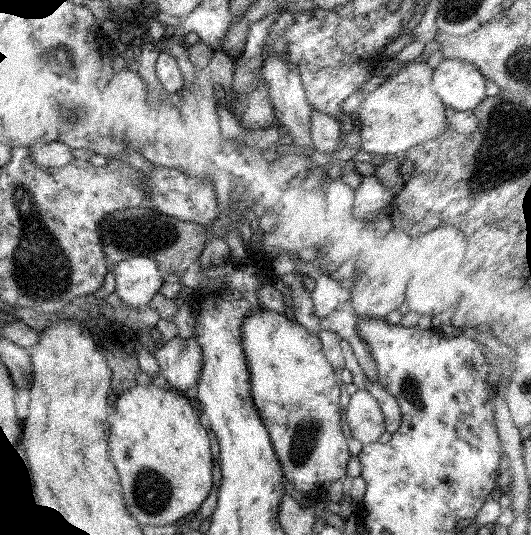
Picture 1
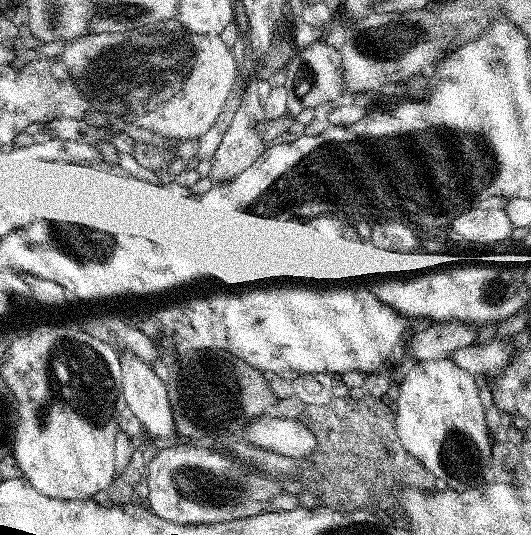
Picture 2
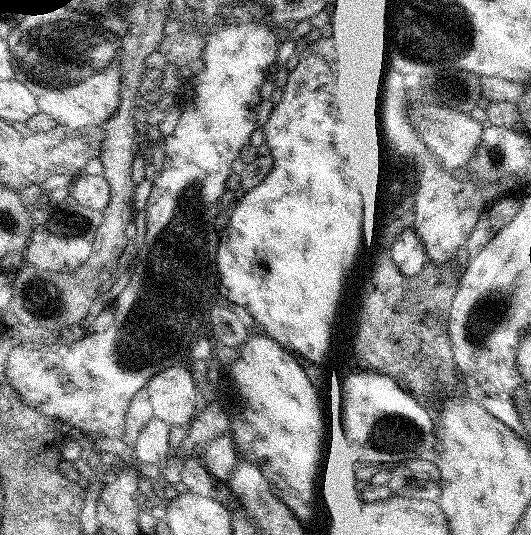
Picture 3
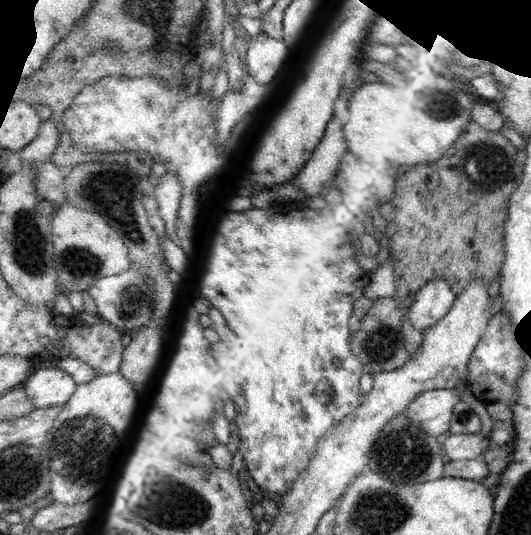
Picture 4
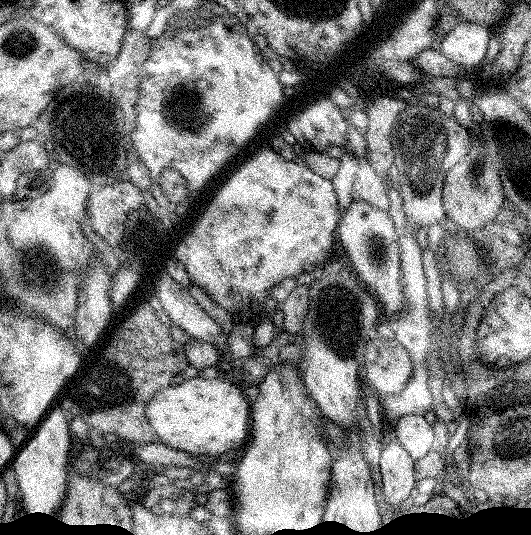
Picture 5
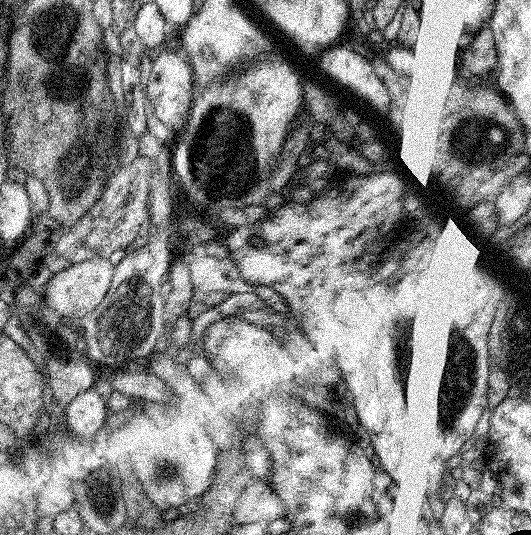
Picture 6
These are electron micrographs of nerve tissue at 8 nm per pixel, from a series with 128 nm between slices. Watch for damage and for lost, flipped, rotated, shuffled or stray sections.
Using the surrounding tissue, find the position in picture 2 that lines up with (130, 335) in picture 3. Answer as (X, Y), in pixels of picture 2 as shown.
(434, 156)

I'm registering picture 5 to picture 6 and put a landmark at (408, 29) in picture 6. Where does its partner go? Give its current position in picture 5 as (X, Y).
(130, 485)

